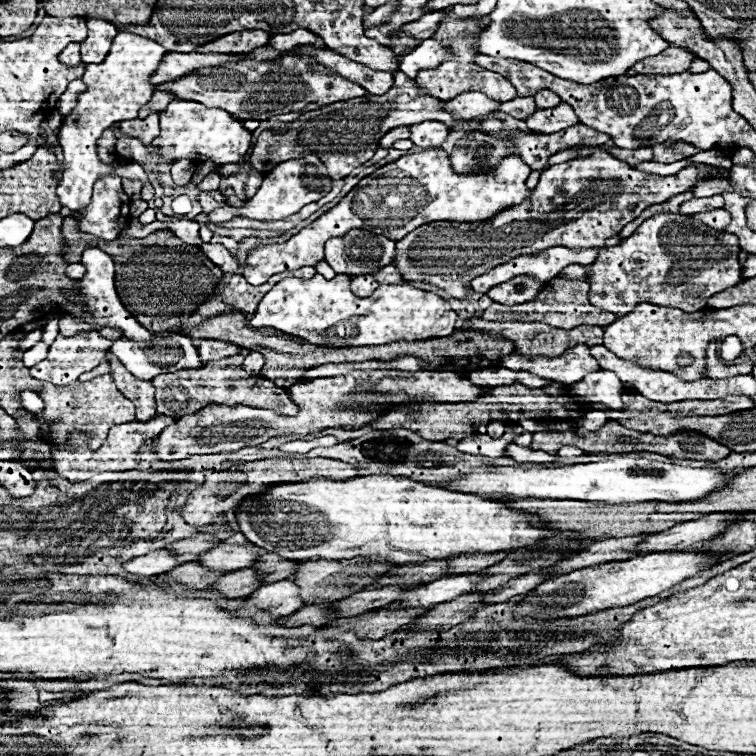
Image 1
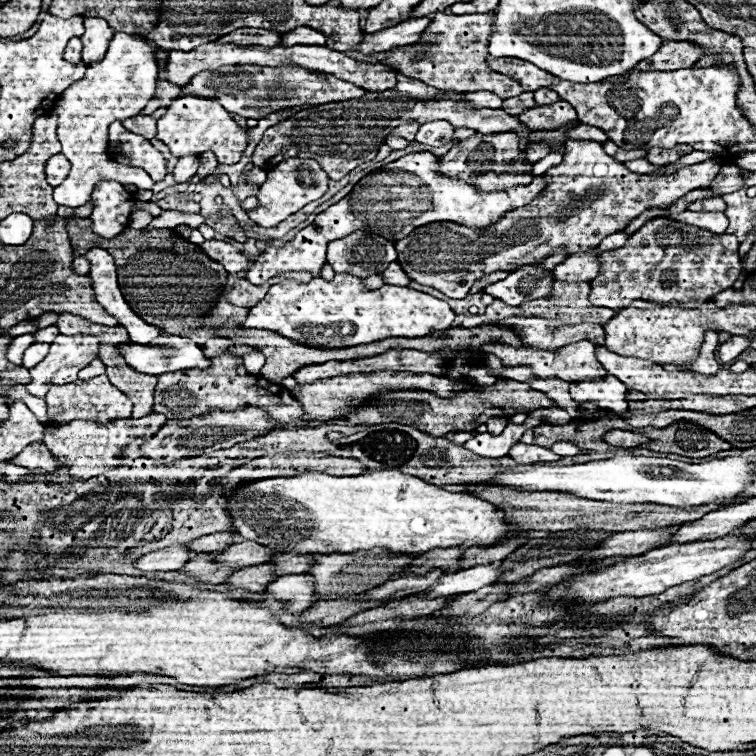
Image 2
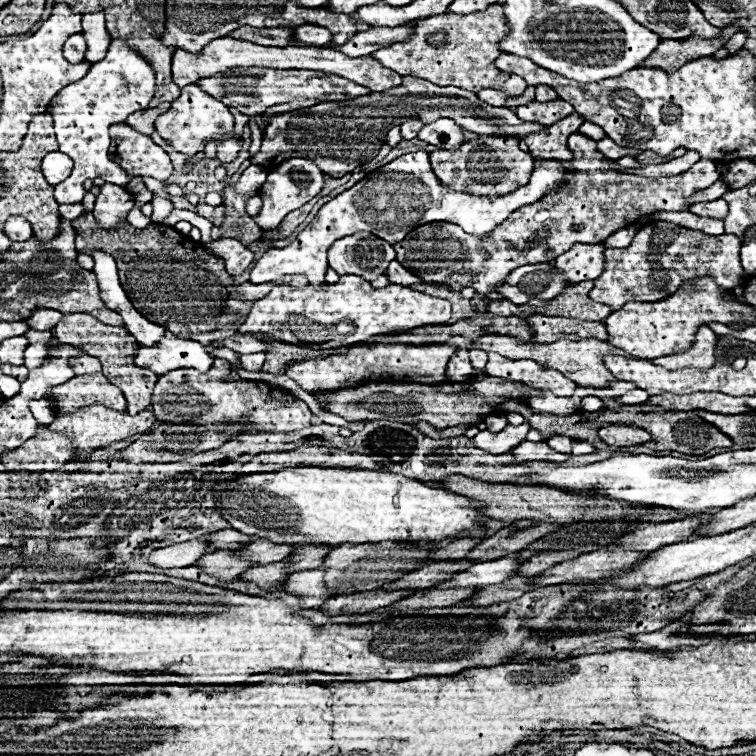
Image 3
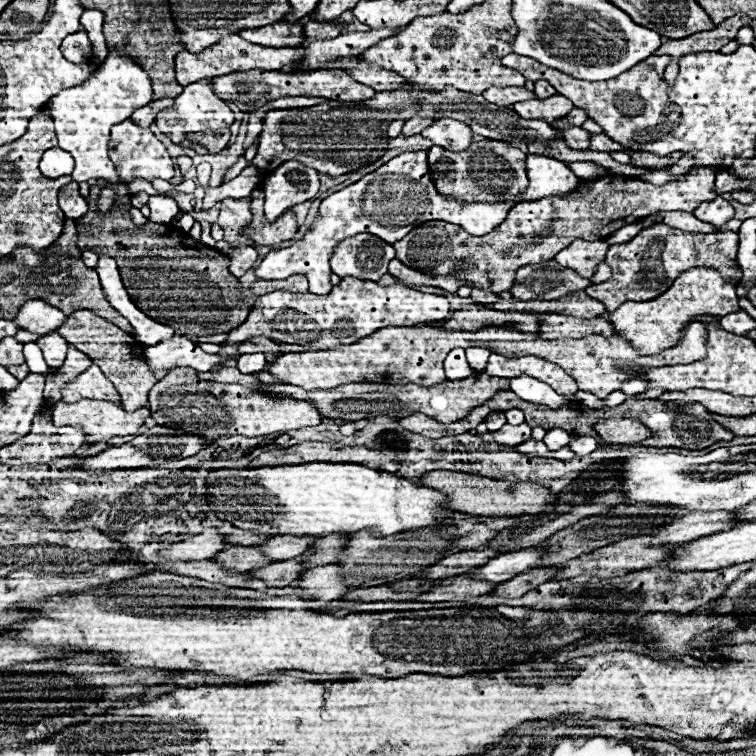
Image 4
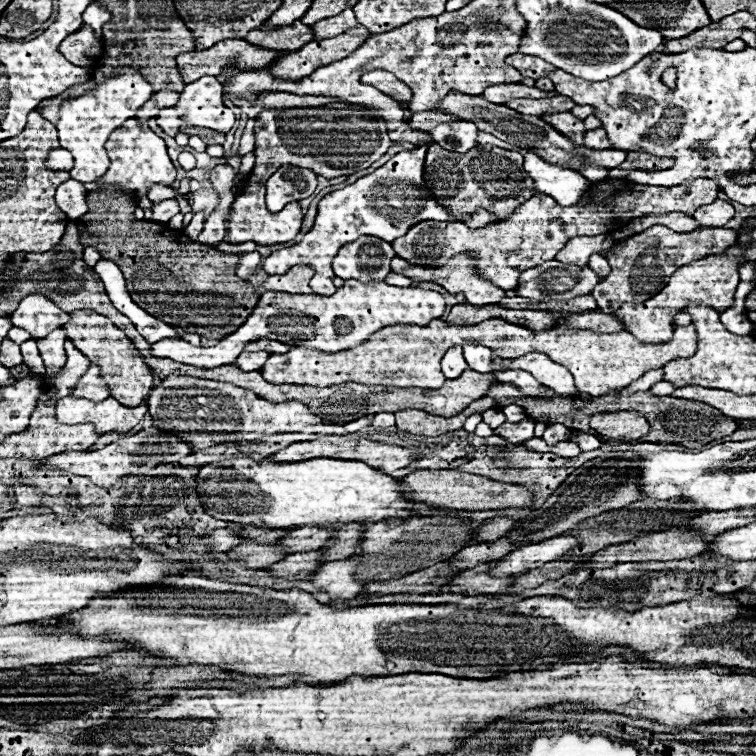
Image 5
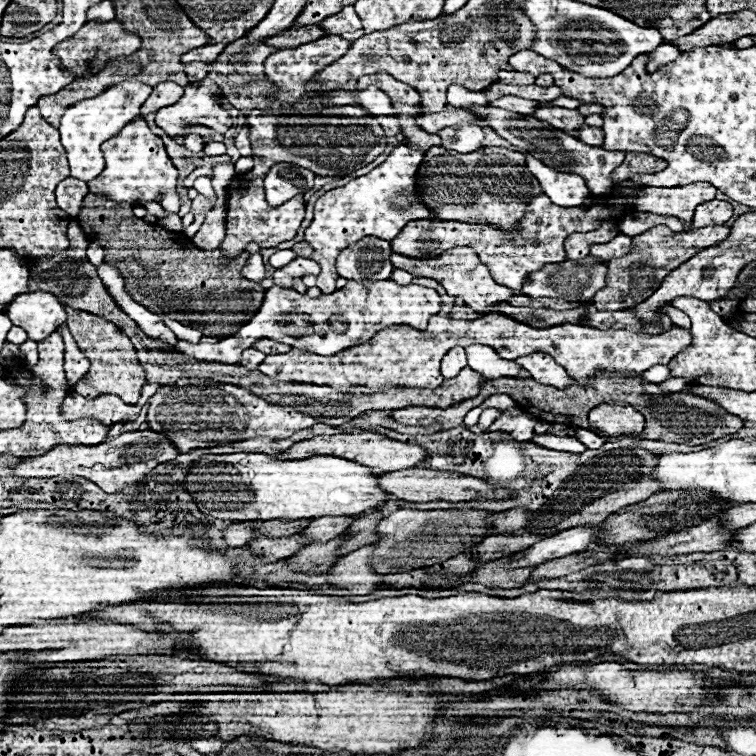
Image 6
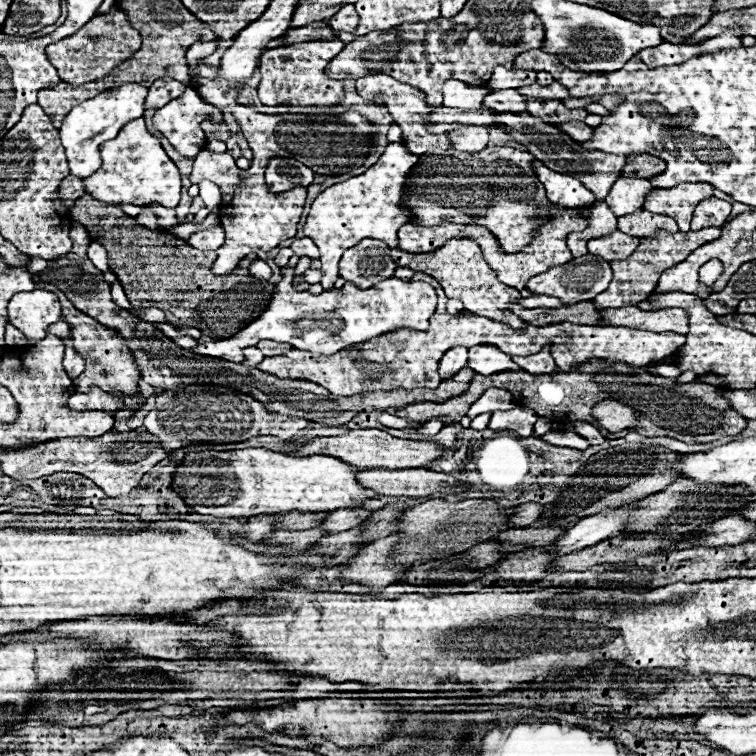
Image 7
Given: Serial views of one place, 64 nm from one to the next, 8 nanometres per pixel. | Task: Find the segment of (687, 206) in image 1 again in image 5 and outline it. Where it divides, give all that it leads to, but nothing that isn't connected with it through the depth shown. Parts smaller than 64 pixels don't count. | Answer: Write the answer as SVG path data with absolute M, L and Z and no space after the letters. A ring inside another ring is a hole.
M716 198L712 204L700 206L693 214L693 218L696 218L696 222L700 222L702 226L724 226L732 216L734 216L732 204L720 198Z

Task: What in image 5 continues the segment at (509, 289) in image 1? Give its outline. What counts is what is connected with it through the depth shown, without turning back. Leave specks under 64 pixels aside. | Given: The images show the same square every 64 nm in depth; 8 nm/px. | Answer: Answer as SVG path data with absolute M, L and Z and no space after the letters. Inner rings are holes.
M550 260L542 266L534 266L534 270L524 270L520 274L516 292L518 296L532 300L570 300L582 294L590 294L596 284L598 276L590 268Z

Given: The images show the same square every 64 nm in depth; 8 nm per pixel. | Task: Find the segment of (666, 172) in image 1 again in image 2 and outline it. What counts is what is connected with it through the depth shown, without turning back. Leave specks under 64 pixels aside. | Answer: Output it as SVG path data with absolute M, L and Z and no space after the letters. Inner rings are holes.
M641 158L623 163L630 171L639 174L649 174L660 169L660 166L655 166L649 163L646 159Z

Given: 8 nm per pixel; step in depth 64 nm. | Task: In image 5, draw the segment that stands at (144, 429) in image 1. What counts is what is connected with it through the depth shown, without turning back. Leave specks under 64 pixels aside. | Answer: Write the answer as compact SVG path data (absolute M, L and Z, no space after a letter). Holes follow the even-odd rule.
M60 398L56 402L56 418L58 422L78 424L92 422L98 434L108 432L130 432L142 416L148 412L146 404L138 408L126 408L114 398L106 398L102 402L92 402L86 398Z

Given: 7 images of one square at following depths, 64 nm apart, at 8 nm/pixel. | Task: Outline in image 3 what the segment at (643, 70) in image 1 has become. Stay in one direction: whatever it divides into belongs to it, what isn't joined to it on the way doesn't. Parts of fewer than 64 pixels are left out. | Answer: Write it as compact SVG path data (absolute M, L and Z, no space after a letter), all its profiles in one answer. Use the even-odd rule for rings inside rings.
M728 26L728 28L722 30L722 38L720 40L702 40L702 38L696 38L696 36L694 38L686 38L686 40L664 38L658 44L658 50L654 50L654 54L650 54L650 58L646 58L646 62L642 62L640 66L662 68L669 74L674 73L680 66L684 66L686 62L692 62L694 58L712 56L736 32L738 32L736 26Z

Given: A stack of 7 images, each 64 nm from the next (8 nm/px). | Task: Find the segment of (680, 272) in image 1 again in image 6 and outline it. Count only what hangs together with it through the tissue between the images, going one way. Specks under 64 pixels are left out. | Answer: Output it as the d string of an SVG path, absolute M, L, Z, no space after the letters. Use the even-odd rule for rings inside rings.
M654 226L654 230L648 230L646 234L638 234L638 238L618 234L608 244L592 246L590 250L592 256L598 256L602 260L616 258L612 260L610 266L610 278L606 278L606 290L598 290L598 294L594 294L592 298L594 306L598 310L624 310L644 302L646 298L650 298L650 294L654 294L654 290L662 284L662 278L666 278L670 270L678 268L682 262L688 262L694 254L698 254L698 250L704 250L706 246L716 246L716 242L724 242L728 236L730 236L728 226L706 226L702 230L692 228L688 232L672 232L666 226Z

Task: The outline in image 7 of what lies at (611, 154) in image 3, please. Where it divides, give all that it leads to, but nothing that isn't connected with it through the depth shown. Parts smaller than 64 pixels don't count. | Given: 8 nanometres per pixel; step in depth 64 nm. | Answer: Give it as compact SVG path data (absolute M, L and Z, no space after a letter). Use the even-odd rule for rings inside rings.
M568 122L568 124L558 124L566 134L570 134L576 142L588 142L592 138L592 128L586 126L584 122Z

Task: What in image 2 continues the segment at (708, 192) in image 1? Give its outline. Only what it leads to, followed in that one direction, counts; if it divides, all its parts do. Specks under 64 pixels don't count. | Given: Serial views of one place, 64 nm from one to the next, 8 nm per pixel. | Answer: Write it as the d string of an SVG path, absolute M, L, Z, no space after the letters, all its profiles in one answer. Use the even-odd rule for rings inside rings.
M736 164L722 166L722 170L714 178L714 182L710 186L706 186L706 190L714 192L714 194L730 194L730 192L736 192L738 188L742 188L742 168L738 168Z

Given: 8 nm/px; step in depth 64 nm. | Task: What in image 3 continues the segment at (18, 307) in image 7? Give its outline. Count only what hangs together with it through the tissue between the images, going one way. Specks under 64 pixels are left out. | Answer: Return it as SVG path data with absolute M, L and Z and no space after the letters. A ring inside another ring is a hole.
M38 308L32 312L30 318L26 318L24 322L34 328L34 330L50 330L54 328L62 318L62 312L58 310L46 310L46 308Z

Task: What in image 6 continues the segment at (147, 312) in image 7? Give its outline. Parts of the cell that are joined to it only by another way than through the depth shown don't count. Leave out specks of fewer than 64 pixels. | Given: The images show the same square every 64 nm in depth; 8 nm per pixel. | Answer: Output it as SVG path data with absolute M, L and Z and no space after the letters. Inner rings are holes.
M159 313L159 318L166 324L180 340L185 340L190 343L199 343L201 337L203 336L198 330L181 324L180 322L171 320L167 313Z

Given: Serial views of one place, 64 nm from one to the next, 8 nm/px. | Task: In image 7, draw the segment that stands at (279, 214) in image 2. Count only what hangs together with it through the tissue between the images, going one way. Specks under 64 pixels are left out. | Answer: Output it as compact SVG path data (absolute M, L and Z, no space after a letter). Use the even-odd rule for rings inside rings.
M272 158L266 168L266 186L270 194L284 194L294 186L310 186L314 180L314 172L292 160L292 158Z

